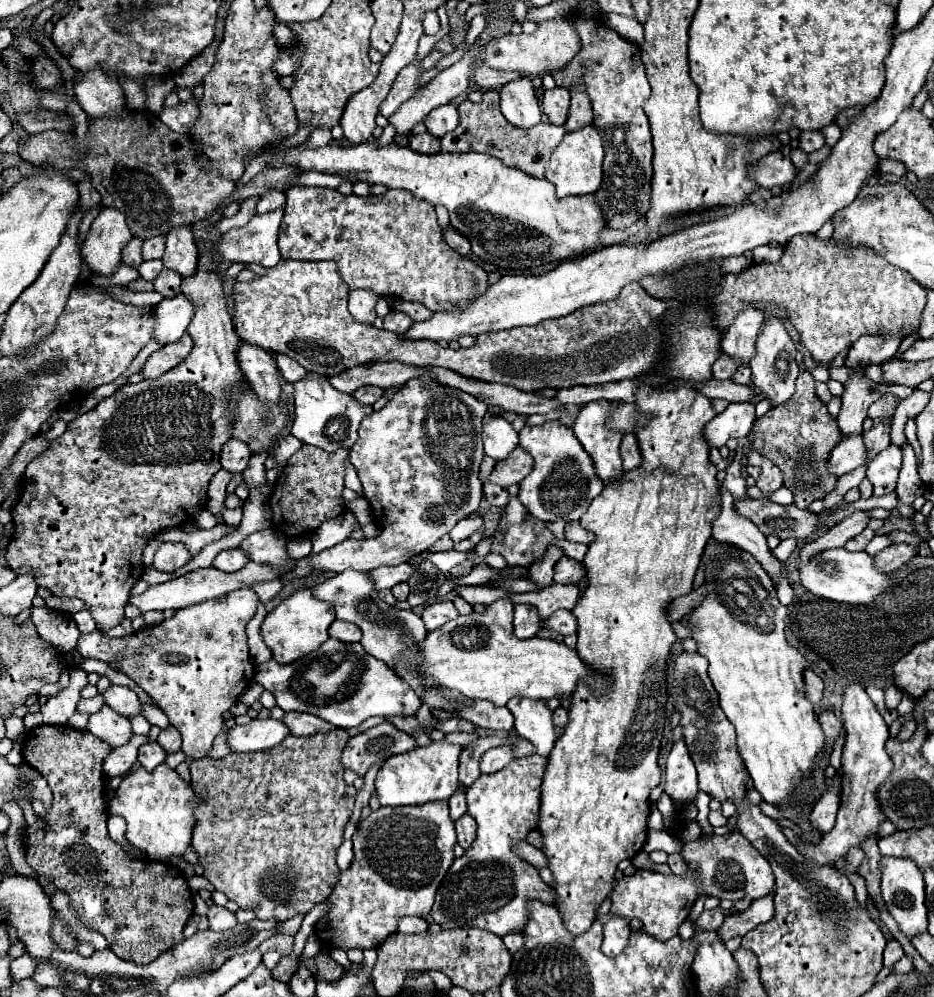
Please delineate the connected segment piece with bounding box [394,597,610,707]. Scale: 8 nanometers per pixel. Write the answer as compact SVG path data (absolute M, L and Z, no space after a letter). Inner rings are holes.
M508 597L496 599L492 605L486 607L484 613L470 613L460 615L446 625L442 625L436 631L428 631L426 639L418 643L418 657L414 667L406 667L398 663L394 667L396 675L402 677L416 693L422 693L426 687L448 687L464 697L472 699L486 699L494 705L502 707L516 695L526 695L528 699L552 699L552 697L570 697L580 681L590 685L590 689L596 695L608 693L608 677L598 675L592 669L586 669L582 665L578 653L574 649L568 649L564 643L556 643L552 639L518 639L512 633L512 601Z

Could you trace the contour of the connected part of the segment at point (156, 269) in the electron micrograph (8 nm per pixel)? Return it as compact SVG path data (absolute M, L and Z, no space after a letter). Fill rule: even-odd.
M158 259L158 261L144 261L140 267L138 267L138 273L140 273L140 277L144 277L146 281L154 281L156 277L158 277L158 273L162 271L162 261Z

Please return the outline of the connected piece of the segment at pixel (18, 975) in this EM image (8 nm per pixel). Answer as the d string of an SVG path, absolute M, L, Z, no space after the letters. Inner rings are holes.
M24 953L22 957L12 961L12 975L16 981L34 975L34 971L36 971L36 959L32 959L28 953Z

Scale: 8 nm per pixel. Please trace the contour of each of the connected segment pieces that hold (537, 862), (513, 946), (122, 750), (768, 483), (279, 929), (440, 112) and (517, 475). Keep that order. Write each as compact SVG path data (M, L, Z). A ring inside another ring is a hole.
M522 841L522 843L518 843L516 851L518 851L518 853L522 855L522 859L526 859L530 865L534 865L534 867L548 867L546 855L544 855L540 849L536 849L534 845Z
M510 933L502 941L504 941L504 945L508 947L510 953L516 953L524 945L524 935L522 933Z
M132 735L132 739L124 745L114 749L106 759L104 759L104 773L108 777L116 777L116 775L126 775L132 765L136 763L136 755L138 755L138 747L144 745L148 741L148 737L144 735Z
M750 453L748 455L748 465L756 465L760 467L760 477L756 481L756 487L764 493L764 495L770 495L774 491L778 491L782 485L784 485L784 477L782 477L782 471L770 463L766 457L762 457L760 453Z
M296 915L293 918L290 918L282 923L279 923L278 926L274 929L275 934L281 935L294 935L296 934L303 921L304 915Z
M448 103L448 105L440 105L436 109L432 109L432 113L424 119L424 125L428 129L430 135L434 137L444 137L446 133L454 131L460 123L460 117L458 117L458 111L456 111L456 105L454 103Z
M516 447L508 459L496 463L488 481L508 489L510 485L518 485L530 473L532 465L534 465L534 459L530 457L530 453L526 453L522 447Z

